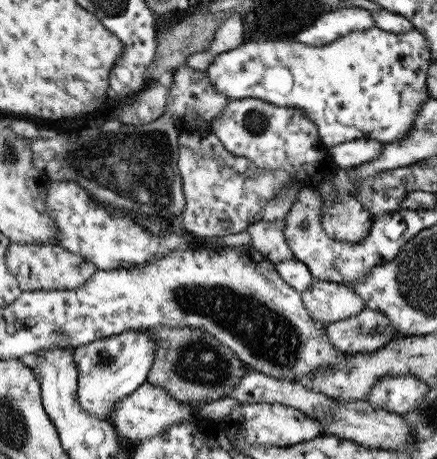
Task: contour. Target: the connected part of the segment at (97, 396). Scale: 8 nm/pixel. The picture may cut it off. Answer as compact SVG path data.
M125 331L112 337L100 337L94 342L77 346L74 361L78 367L77 402L90 417L106 423L117 410L117 403L138 390L150 372L156 355L156 340L145 331Z

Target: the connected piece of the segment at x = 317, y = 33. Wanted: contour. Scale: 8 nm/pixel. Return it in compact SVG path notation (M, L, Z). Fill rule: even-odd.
M352 6L320 15L312 24L295 35L295 40L310 46L328 44L350 32L368 30L374 26L374 17L366 8Z

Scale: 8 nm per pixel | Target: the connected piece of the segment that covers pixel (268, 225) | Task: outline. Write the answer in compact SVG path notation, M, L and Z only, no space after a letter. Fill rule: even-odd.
M276 218L274 222L260 220L246 228L252 238L253 247L262 252L274 264L295 259L285 241L282 230L284 226L284 218Z

